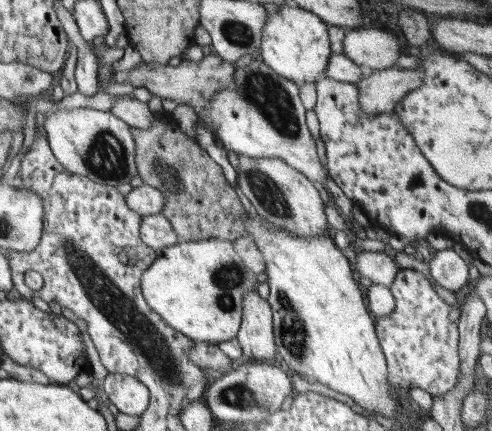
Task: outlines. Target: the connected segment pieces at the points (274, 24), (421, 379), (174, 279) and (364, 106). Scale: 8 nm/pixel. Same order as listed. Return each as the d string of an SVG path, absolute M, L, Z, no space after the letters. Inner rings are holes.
M283 4L274 14L270 14L262 33L260 55L263 62L276 74L290 79L297 85L315 83L323 78L330 61L330 38L328 27L319 16L297 5Z
M399 269L395 281L389 286L395 298L395 309L388 316L374 317L375 329L380 346L382 347L387 362L387 380L391 384L392 398L396 410L404 409L408 413L408 400L410 386L418 386L426 390L432 397L442 397L450 392L459 380L460 355L459 345L459 306L448 305L431 288L428 277L414 269Z
M221 238L167 246L141 274L143 297L156 314L193 341L213 345L237 336L242 322L243 296L249 290L257 291L259 284L256 273L242 269L233 241Z
M397 67L374 69L367 71L365 77L356 84L361 113L389 113L411 90L423 84L423 74L416 69Z

